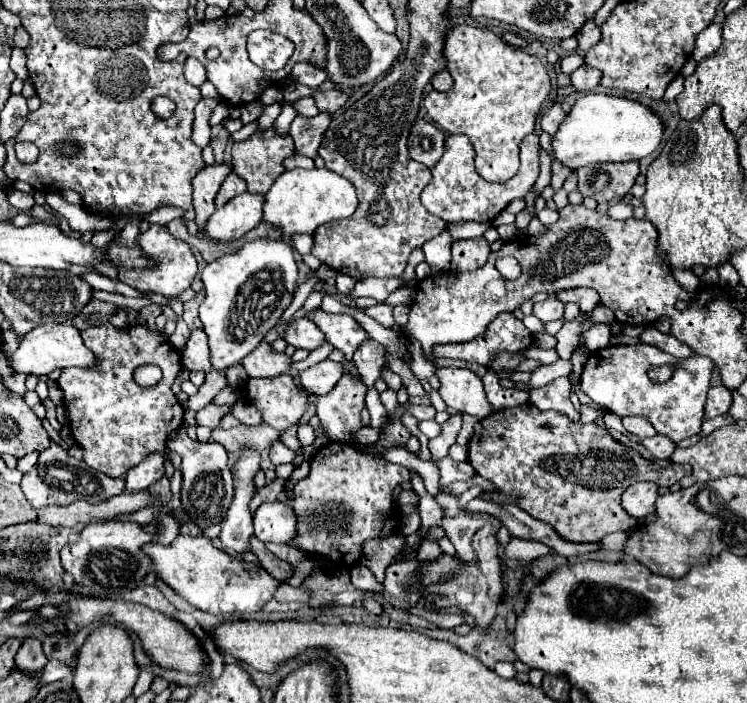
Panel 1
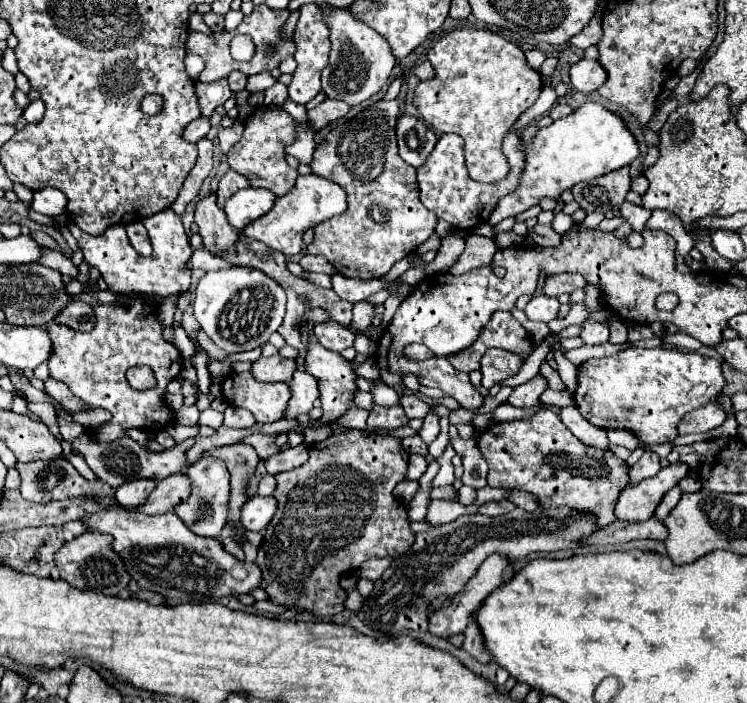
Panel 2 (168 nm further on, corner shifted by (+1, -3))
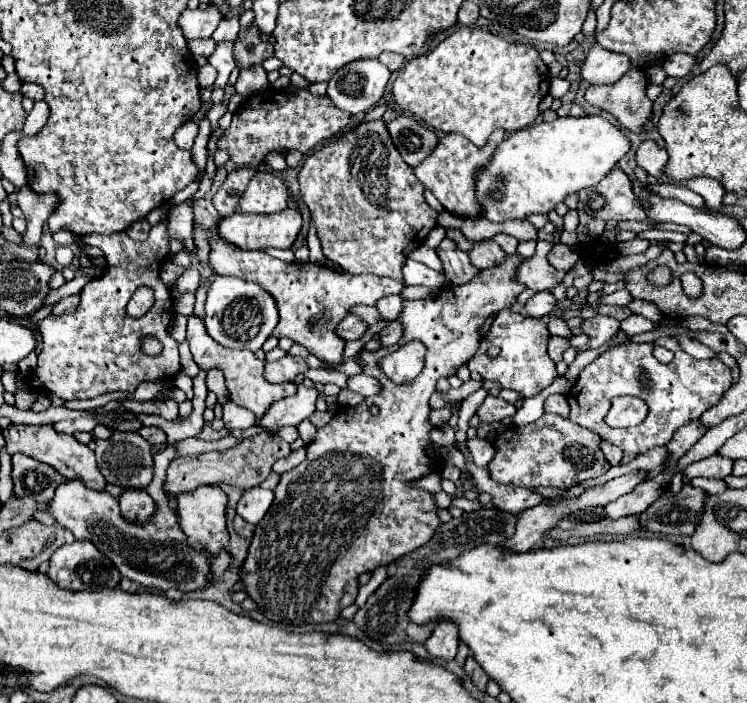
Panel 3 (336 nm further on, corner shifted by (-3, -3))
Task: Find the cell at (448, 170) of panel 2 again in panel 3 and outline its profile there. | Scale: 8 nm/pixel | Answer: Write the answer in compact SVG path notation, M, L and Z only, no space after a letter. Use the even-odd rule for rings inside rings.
M498 129L491 133L491 137L483 149L477 149L463 135L449 133L449 135L441 137L435 151L421 165L415 167L415 175L425 185L425 189L431 191L439 199L439 203L445 207L445 211L449 211L451 215L461 217L461 219L477 219L477 217L481 217L481 207L479 207L479 201L475 199L475 175L483 167L487 167L487 163L491 161L491 155L495 153L495 147L505 138L505 131Z

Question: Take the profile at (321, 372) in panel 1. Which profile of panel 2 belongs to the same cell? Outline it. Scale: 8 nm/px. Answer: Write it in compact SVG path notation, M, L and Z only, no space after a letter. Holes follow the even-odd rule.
M295 371L289 385L291 385L291 399L287 403L283 419L295 419L299 415L309 415L313 409L313 401L319 397L317 379L313 379L305 371Z

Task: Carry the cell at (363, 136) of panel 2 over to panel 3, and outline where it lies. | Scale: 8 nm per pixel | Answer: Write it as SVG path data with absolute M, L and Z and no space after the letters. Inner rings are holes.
M383 119L361 121L355 129L335 139L335 143L327 143L323 149L309 155L299 171L299 185L301 199L309 207L315 223L323 255L351 275L373 273L401 281L403 275L397 273L397 269L401 269L397 257L407 257L409 251L423 245L429 231L437 225L437 211L433 211L423 197L425 187L401 159Z

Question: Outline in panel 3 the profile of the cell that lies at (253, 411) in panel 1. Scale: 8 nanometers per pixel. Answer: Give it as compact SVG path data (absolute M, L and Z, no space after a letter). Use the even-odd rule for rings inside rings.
M227 401L223 405L223 421L227 429L247 429L257 423L257 417L249 409Z

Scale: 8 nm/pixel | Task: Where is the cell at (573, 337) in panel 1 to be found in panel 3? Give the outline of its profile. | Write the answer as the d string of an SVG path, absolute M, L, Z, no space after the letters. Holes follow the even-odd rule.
M491 395L477 409L481 423L495 423L495 421L501 421L503 417L513 417L515 413L517 413L515 405L503 401L499 397L491 397Z

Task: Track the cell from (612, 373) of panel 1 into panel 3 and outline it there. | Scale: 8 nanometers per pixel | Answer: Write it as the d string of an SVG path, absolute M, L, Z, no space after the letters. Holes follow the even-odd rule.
M673 336L659 337L653 343L625 343L601 353L589 363L577 377L567 401L571 405L569 419L581 427L587 427L603 439L615 443L627 453L643 453L657 445L667 445L673 431L681 425L699 419L709 407L719 403L723 393L731 387L731 369L719 359L695 359L687 355ZM655 345L673 353L671 363L659 363L653 357ZM617 395L635 395L649 405L649 415L637 427L617 429L605 423L605 415L611 407L611 399Z

